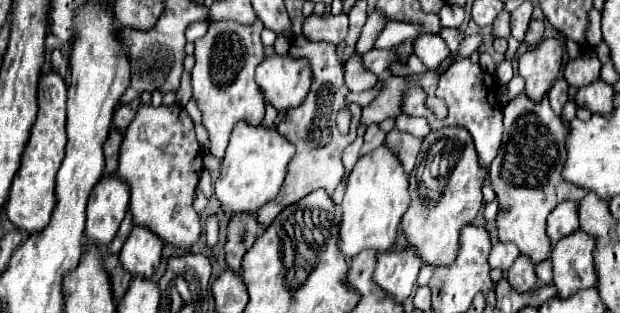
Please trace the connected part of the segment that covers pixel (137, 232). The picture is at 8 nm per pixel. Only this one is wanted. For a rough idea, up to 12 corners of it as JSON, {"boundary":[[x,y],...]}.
{"boundary":[[135,225],[121,249],[121,265],[151,277],[163,239]]}

